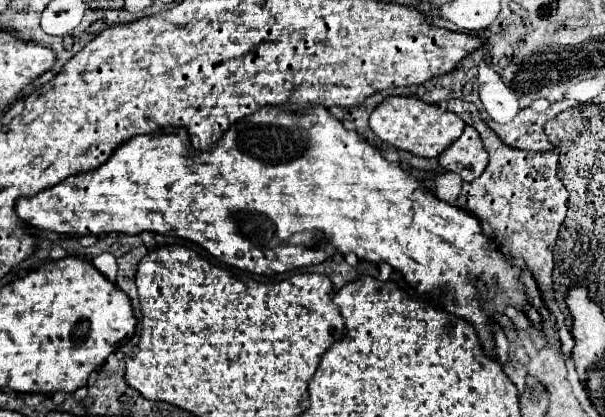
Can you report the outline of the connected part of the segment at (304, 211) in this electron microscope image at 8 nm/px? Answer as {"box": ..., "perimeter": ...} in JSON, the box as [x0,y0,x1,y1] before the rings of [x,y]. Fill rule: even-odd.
{"box":[16,106,532,358],"perimeter":[[[266,106],[232,124],[224,138],[208,152],[194,150],[182,128],[176,128],[176,134],[134,136],[100,168],[70,176],[32,198],[20,198],[16,212],[26,224],[58,234],[98,236],[110,232],[156,232],[178,236],[202,246],[222,264],[260,276],[320,264],[336,254],[346,256],[350,252],[374,264],[386,262],[402,272],[420,296],[430,294],[432,304],[444,294],[446,312],[474,324],[484,350],[496,358],[496,316],[504,316],[506,306],[514,306],[524,314],[528,312],[526,308],[532,306],[522,282],[522,268],[514,266],[514,260],[482,232],[480,222],[470,212],[438,200],[420,180],[416,184],[416,180],[418,178],[404,170],[400,162],[386,160],[376,146],[362,140],[356,130],[346,130],[324,106],[300,114]],[[296,232],[312,232],[312,248],[272,246],[274,238],[286,240]],[[478,282],[486,284],[486,296],[478,290]]]}

